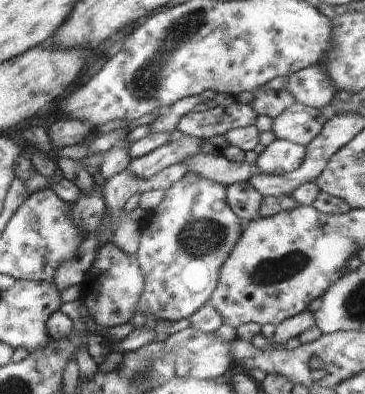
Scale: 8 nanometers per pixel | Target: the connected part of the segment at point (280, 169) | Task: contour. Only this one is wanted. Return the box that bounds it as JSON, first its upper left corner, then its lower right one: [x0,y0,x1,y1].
[257,139,305,175]

